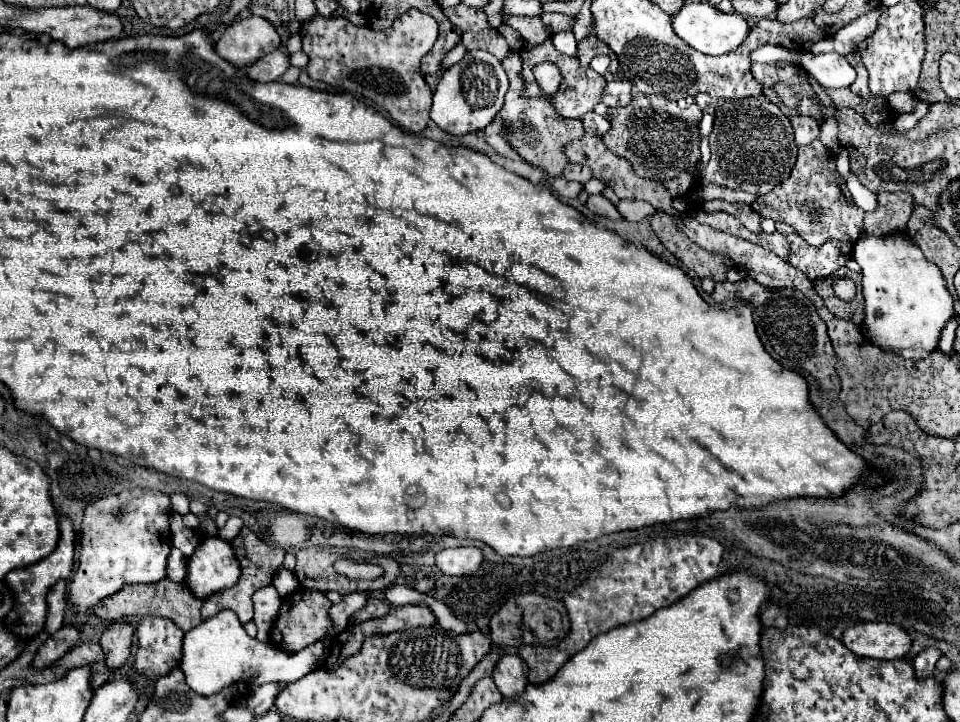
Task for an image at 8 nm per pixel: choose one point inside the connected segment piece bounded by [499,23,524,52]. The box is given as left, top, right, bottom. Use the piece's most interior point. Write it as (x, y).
(513, 38)

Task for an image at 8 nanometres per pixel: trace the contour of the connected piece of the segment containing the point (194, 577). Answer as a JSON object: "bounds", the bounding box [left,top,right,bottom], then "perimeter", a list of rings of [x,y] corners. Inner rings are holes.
{"bounds":[185,537,241,599],"perimeter":[[[207,537],[187,561],[185,583],[199,599],[235,585],[239,577],[241,567],[233,547],[219,537]]]}

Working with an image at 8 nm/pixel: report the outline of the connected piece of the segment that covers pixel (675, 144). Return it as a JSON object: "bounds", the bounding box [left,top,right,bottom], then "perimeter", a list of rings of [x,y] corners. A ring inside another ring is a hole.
{"bounds":[601,95,701,181],"perimeter":[[[641,95],[627,107],[615,107],[611,111],[613,127],[601,139],[611,151],[629,161],[639,177],[669,181],[699,163],[699,121],[701,109],[697,105],[681,109],[675,101],[665,97]]]}

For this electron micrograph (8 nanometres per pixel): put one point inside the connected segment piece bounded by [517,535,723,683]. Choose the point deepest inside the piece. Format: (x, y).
(633, 582)

